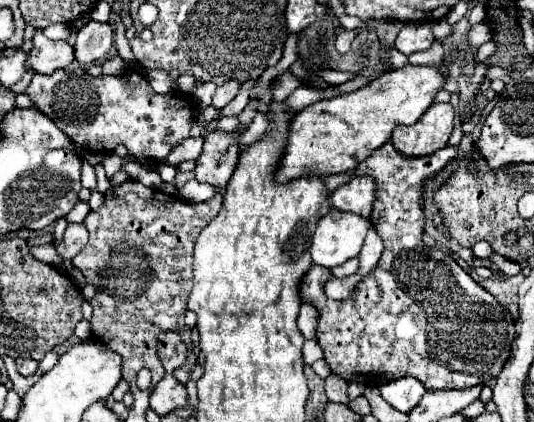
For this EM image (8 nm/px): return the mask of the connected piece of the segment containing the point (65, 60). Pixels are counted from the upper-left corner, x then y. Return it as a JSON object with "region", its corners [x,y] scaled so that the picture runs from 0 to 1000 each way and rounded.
{"region":[[[73,69],[62,83],[58,135],[51,159],[69,173],[99,173],[107,164],[125,164],[140,145],[140,116],[129,97],[92,97]]]}

